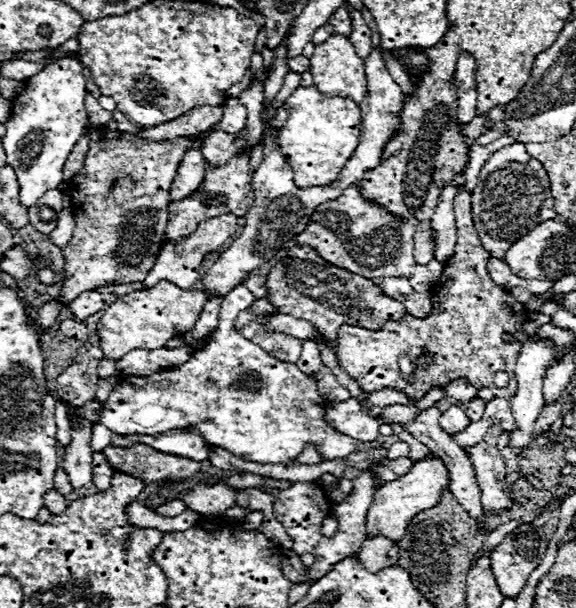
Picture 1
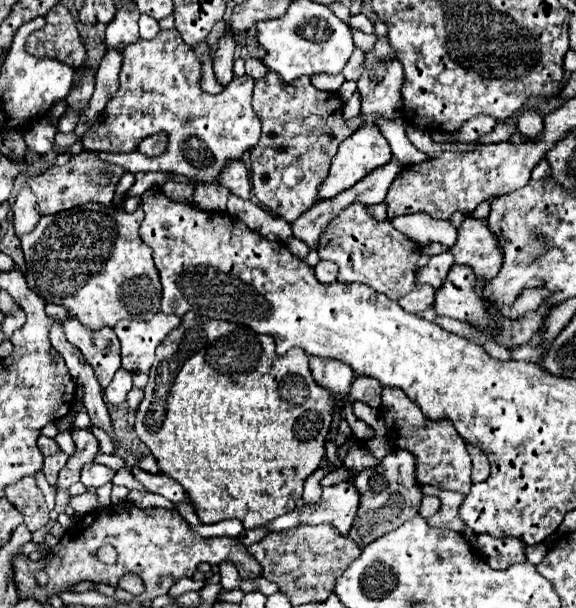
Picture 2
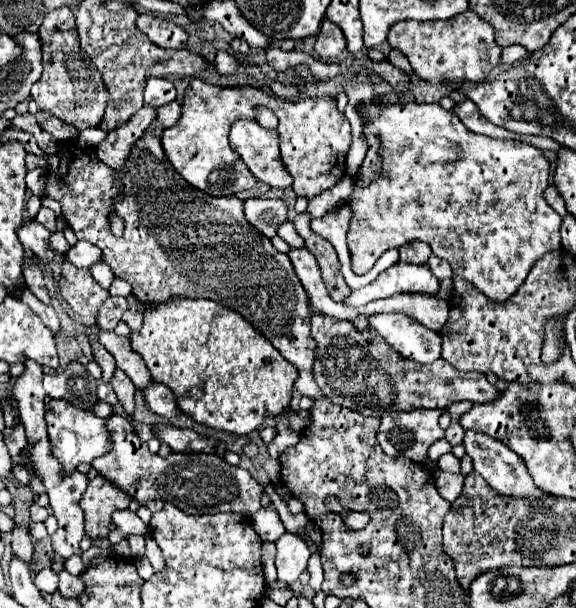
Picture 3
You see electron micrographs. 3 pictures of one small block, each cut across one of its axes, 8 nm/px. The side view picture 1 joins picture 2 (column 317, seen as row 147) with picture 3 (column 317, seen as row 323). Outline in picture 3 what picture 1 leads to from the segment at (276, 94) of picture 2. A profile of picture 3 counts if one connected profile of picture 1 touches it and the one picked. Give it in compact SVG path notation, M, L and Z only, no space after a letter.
M324 20L322 26L320 26L320 32L318 32L318 36L316 36L314 52L316 52L320 58L324 58L324 60L332 60L332 58L336 58L344 48L346 48L346 38L344 38L342 30L340 30L336 24Z

